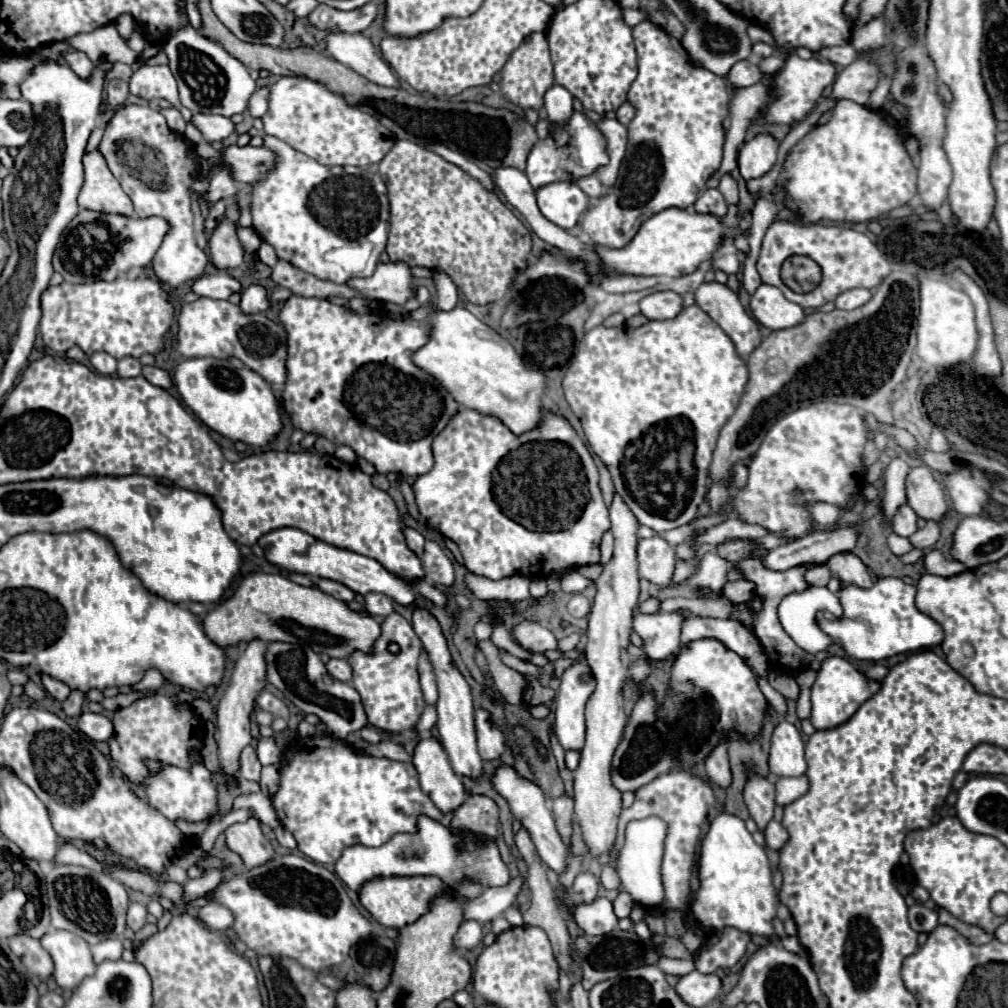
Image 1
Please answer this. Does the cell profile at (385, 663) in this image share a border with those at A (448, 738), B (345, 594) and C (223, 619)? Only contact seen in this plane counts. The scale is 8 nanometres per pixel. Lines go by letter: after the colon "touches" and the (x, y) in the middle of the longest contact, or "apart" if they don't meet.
A: touches (416, 634)
B: apart
C: touches (372, 644)

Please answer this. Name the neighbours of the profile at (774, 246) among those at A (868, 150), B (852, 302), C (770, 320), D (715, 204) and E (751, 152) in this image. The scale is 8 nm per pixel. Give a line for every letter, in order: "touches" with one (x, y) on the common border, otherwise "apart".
A: touches (819, 222)
B: touches (851, 289)
C: touches (784, 295)
D: apart
E: apart

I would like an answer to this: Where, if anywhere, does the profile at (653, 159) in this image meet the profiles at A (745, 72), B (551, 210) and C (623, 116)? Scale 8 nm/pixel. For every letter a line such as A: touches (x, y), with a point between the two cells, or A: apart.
A: touches (726, 84)
B: touches (582, 214)
C: touches (634, 111)

